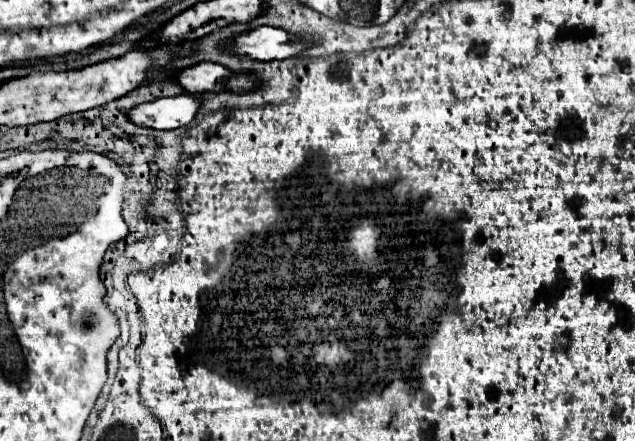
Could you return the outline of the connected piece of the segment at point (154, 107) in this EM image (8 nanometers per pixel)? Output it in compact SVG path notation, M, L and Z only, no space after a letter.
M183 94L175 98L159 98L147 104L135 106L127 118L135 122L135 126L153 128L153 130L175 130L187 126L199 108L199 98L193 94Z

